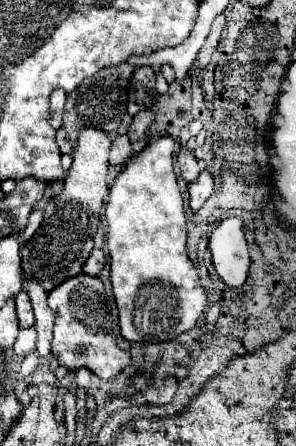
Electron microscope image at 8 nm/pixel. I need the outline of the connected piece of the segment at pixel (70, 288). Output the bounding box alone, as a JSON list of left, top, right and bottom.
[48,272,132,380]

